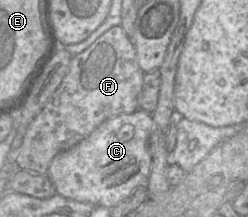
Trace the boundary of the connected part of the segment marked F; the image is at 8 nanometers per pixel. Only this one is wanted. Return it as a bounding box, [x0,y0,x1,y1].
[16,25,145,175]

